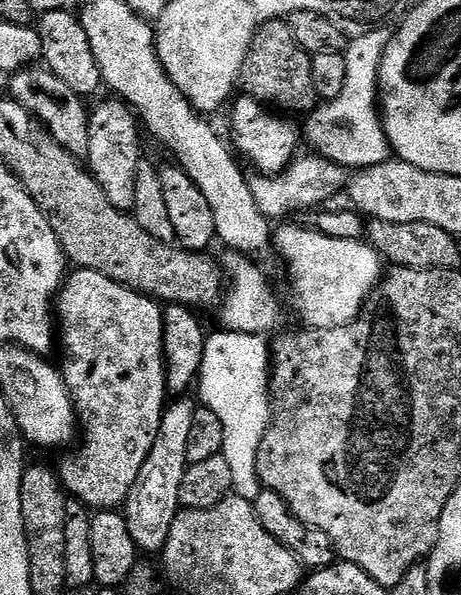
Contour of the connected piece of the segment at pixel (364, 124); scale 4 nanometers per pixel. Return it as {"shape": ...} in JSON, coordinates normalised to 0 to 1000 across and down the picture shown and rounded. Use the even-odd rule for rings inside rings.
{"shape":[[[796,47],[790,57],[779,57],[748,82],[753,113],[748,114],[748,148],[740,161],[718,171],[701,171],[664,193],[653,218],[662,239],[677,245],[677,254],[690,255],[716,272],[777,289],[803,279],[824,279],[842,271],[844,247],[839,224],[831,218],[826,190],[826,160],[822,156],[822,123],[826,101],[848,71],[850,52],[822,50],[831,47]]]}

